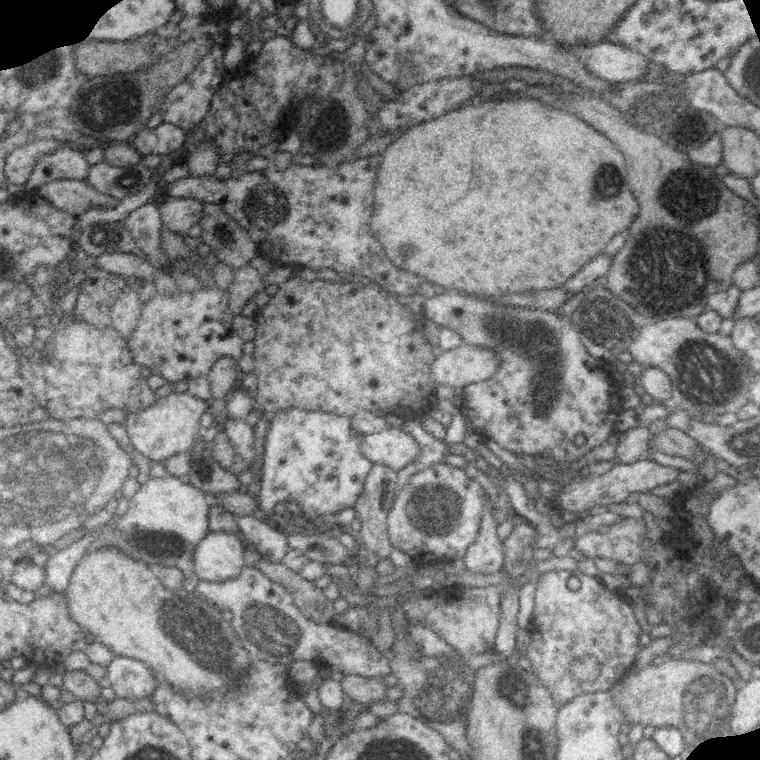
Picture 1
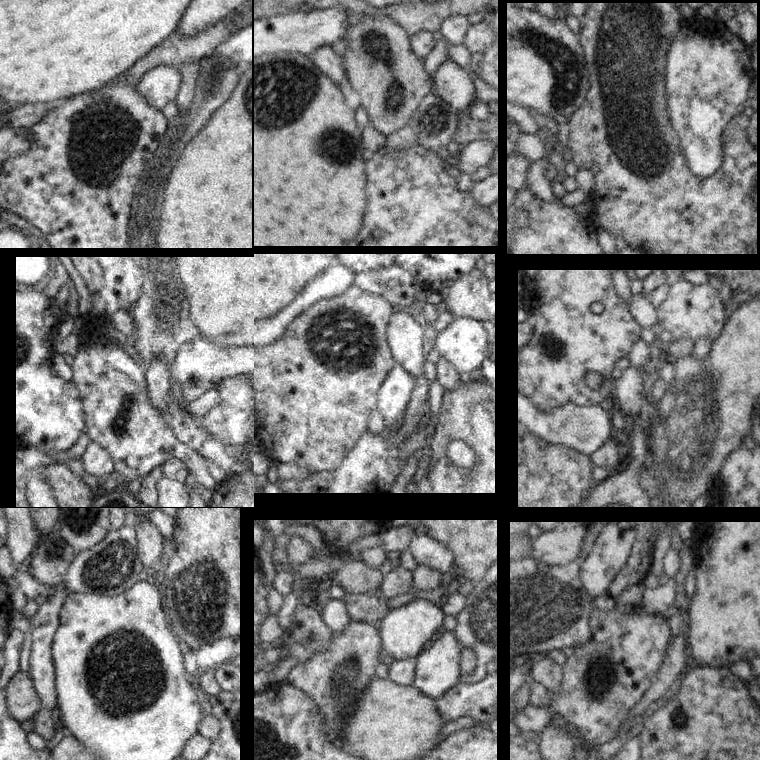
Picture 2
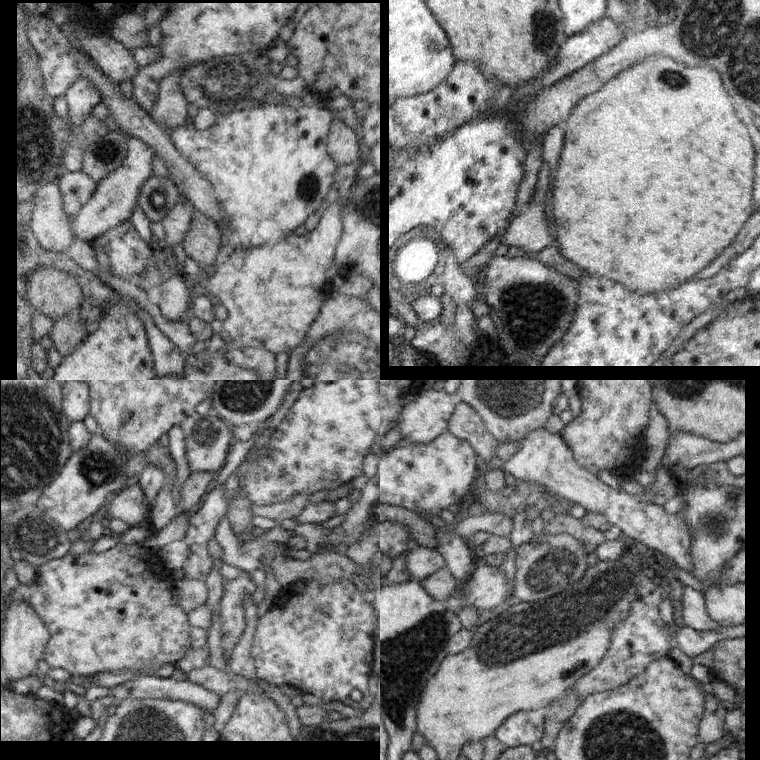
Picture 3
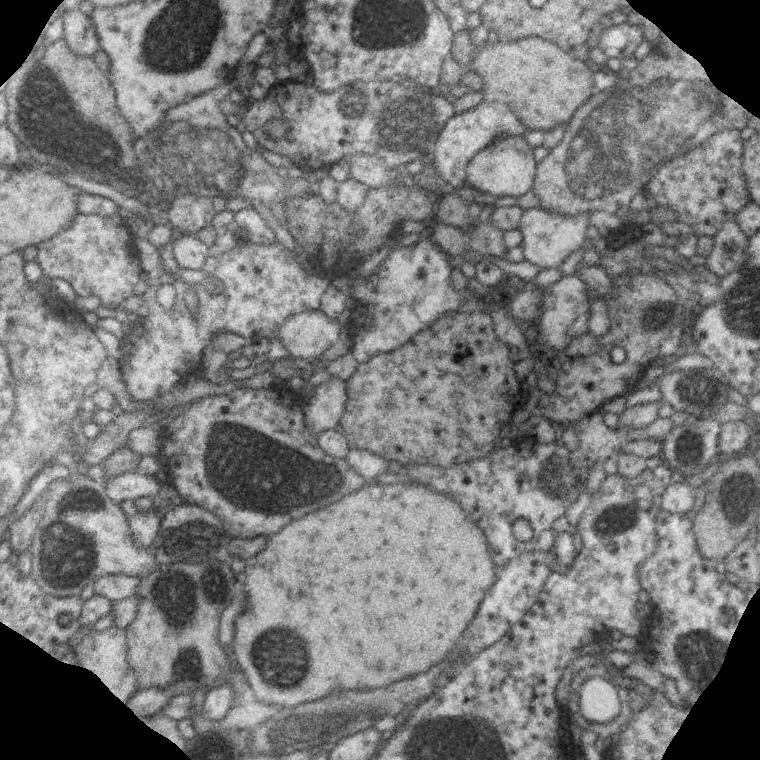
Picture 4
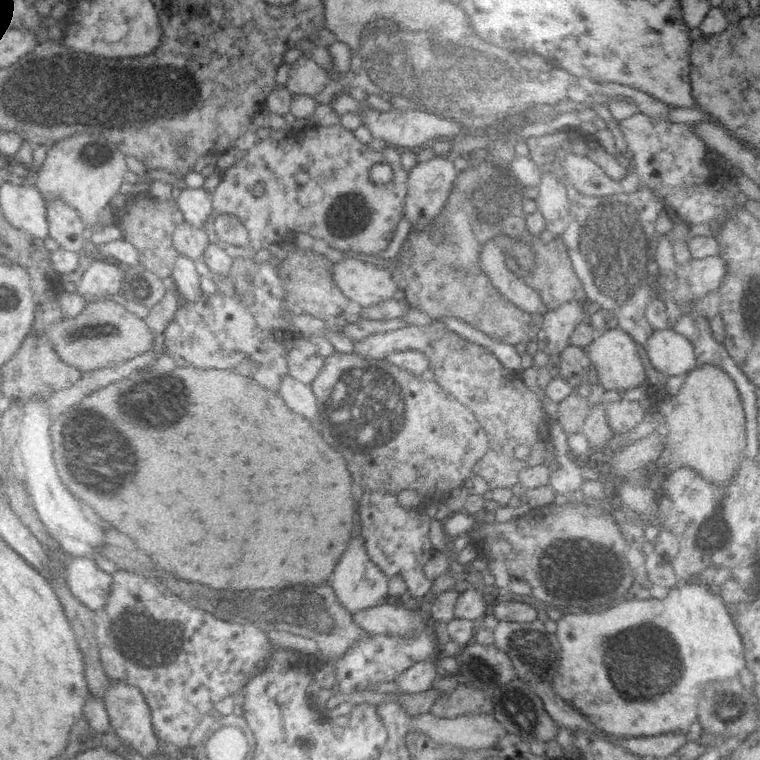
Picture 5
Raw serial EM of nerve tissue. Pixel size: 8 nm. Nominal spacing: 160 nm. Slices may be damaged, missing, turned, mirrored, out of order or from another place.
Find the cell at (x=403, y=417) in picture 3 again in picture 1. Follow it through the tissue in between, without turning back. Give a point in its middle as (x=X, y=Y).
(x=392, y=449)

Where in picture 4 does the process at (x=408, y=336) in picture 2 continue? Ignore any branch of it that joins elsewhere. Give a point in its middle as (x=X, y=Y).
(x=326, y=407)

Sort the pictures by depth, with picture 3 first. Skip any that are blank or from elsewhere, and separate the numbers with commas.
3, 1, 4, 2, 5

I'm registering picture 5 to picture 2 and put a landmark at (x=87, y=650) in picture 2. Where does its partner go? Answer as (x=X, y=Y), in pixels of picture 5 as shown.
(x=616, y=699)

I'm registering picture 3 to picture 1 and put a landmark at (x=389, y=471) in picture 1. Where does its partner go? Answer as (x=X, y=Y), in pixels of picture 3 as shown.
(x=457, y=411)

